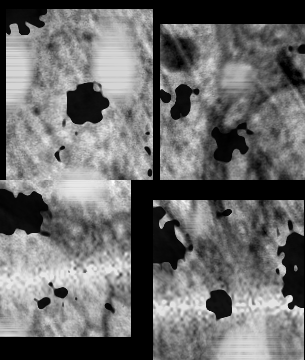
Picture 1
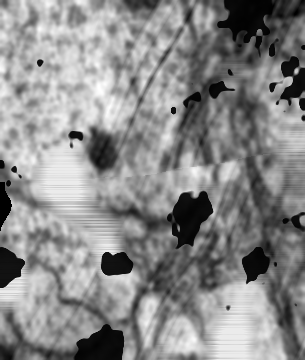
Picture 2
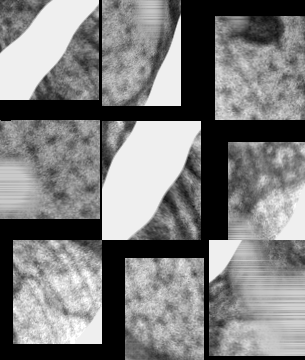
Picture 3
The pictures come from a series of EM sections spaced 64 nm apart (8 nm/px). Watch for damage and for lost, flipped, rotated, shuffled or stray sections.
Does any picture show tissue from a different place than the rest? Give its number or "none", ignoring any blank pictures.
none

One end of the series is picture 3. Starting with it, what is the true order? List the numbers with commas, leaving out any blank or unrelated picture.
3, 1, 2

